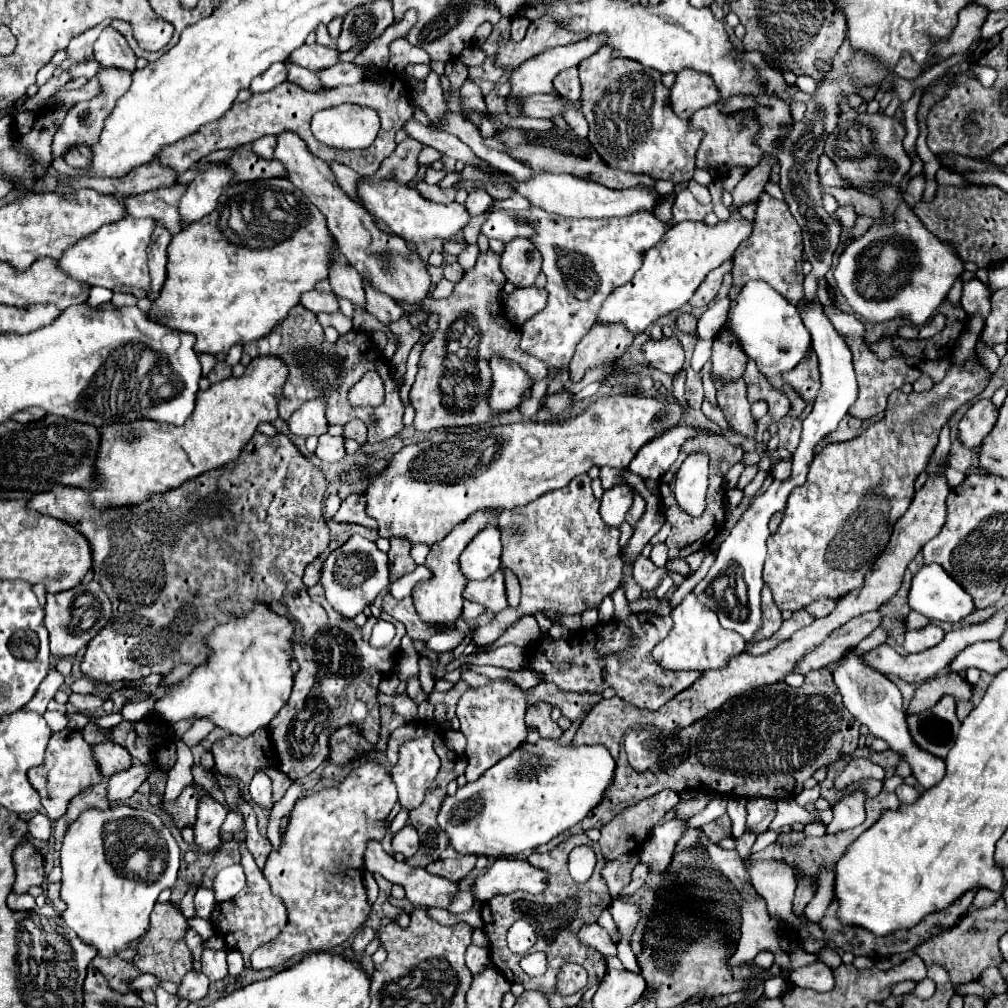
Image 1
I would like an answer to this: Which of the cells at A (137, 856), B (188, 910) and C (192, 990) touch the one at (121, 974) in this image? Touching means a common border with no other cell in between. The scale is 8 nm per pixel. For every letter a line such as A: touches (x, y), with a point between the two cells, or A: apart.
A: touches (106, 957)
B: apart
C: apart

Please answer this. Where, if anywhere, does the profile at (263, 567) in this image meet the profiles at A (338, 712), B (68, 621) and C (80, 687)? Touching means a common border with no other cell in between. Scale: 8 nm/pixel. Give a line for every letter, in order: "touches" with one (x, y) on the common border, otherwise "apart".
A: touches (321, 628)
B: touches (110, 613)
C: touches (95, 681)

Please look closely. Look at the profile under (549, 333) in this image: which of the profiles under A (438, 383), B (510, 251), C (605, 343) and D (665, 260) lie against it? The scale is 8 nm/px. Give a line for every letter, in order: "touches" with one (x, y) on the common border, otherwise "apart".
A: touches (532, 356)
B: touches (533, 245)
C: touches (578, 343)
D: touches (631, 278)

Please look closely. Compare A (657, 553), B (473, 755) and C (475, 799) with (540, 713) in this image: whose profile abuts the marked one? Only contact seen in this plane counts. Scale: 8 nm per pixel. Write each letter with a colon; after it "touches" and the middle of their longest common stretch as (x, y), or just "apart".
A: apart
B: touches (524, 717)
C: touches (550, 738)

